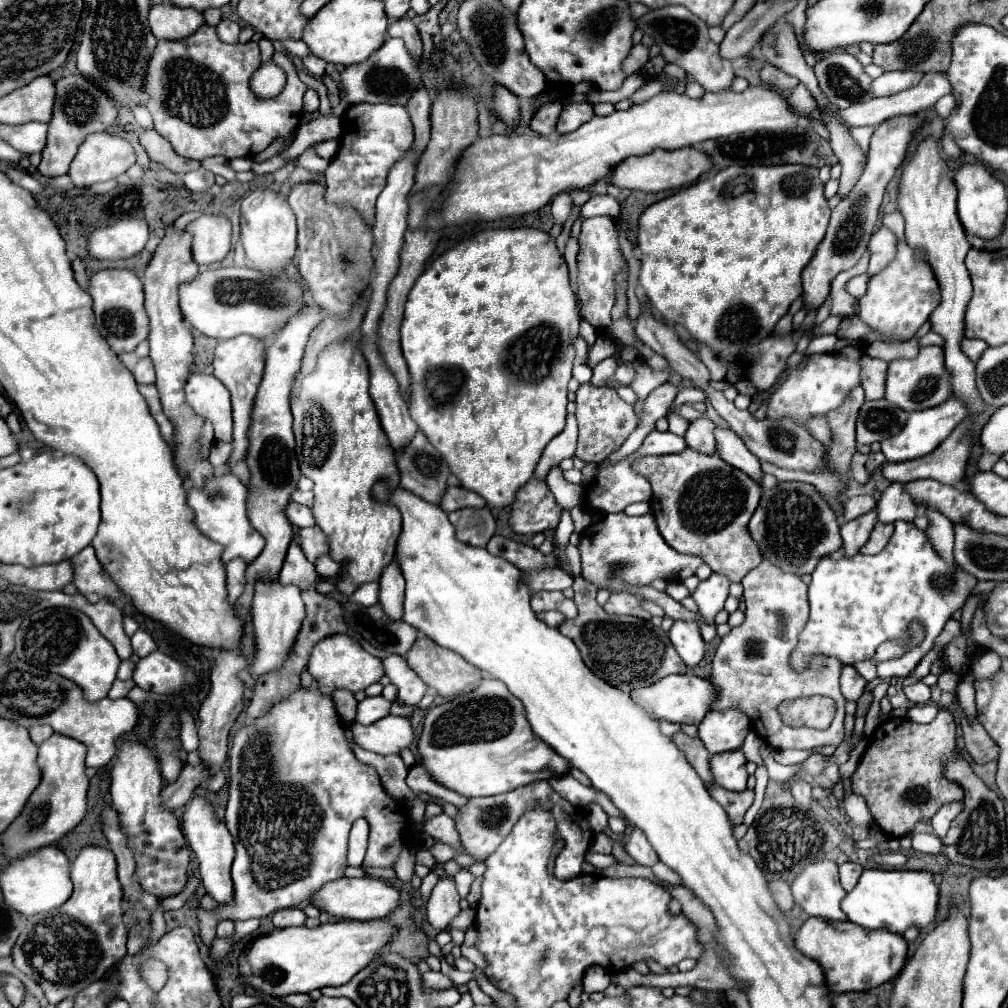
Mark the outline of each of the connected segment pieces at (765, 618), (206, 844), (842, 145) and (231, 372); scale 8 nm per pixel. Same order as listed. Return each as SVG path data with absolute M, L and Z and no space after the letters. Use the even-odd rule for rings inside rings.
M765 558L755 570L751 570L741 580L745 592L743 600L747 604L745 620L741 626L731 628L731 632L721 638L721 644L713 658L709 682L717 688L717 698L711 710L737 708L745 712L755 724L761 738L775 750L799 748L809 750L815 746L837 746L843 740L843 718L845 700L839 692L839 676L845 666L833 656L815 656L805 670L793 670L791 652L799 642L799 634L809 618L807 584L799 574L787 574ZM801 696L829 696L835 700L837 714L827 730L811 728L791 728L779 718L777 706L785 700L795 700Z
M193 798L183 814L183 832L189 842L189 848L193 850L197 862L199 862L199 874L201 882L207 890L207 894L217 900L219 904L233 904L233 880L231 880L231 864L235 856L233 840L223 822L217 820L213 808L207 804L205 798Z
M827 124L827 128L831 132L831 148L843 166L841 180L839 180L841 182L839 194L845 196L853 188L853 184L857 182L857 176L865 166L865 154L851 140L847 128L841 128L841 124Z
M235 336L227 340L219 340L213 354L213 376L225 384L225 388L231 392L233 402L233 458L231 462L239 462L245 458L245 428L249 428L249 414L253 408L253 400L263 376L265 368L265 344L253 336Z

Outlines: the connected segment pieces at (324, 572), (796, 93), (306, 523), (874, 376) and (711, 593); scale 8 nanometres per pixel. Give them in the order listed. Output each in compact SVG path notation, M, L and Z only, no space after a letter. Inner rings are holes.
M321 556L317 560L317 572L323 576L323 578L335 578L337 574L341 574L341 564L333 562L331 556Z
M799 84L799 86L795 86L793 92L789 94L787 102L789 102L789 106L791 106L795 112L799 112L799 114L809 114L809 112L817 110L817 102L815 102L813 98L815 98L815 96L809 94L809 90L807 90L803 84Z
M289 502L289 506L287 506L287 518L291 520L291 524L295 524L295 526L299 526L299 528L317 526L311 508L309 508L309 506L301 506L301 504L297 504L297 502Z
M863 358L863 374L861 386L865 390L867 400L879 400L885 396L885 378L887 378L887 362L879 358Z
M711 574L705 582L697 586L697 590L691 594L693 600L699 606L699 612L705 616L707 624L713 624L713 618L719 610L723 610L723 604L729 596L729 578L721 574Z

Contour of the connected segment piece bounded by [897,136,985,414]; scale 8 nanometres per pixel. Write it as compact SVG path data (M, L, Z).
M931 136L919 142L909 162L903 164L897 192L897 210L905 218L905 240L927 254L927 262L931 264L941 288L941 304L935 308L929 322L933 332L945 338L945 366L953 372L953 394L967 400L971 414L979 414L985 410L985 404L975 386L975 364L959 348L959 342L963 340L963 316L971 296L971 280L965 268L965 256L971 244L957 220L957 188L951 178L947 158L941 152L939 138Z

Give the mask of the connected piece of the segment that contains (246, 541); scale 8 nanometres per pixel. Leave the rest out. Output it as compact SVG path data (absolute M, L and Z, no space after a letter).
M231 472L227 474L211 474L203 488L191 486L187 490L187 504L195 512L195 526L203 536L209 540L217 542L223 546L223 562L229 562L237 556L245 558L247 562L253 562L261 554L261 540L263 536L249 524L249 518L245 514L245 498L247 498L247 488L233 476Z

